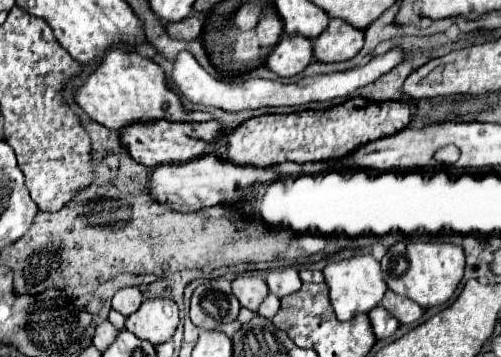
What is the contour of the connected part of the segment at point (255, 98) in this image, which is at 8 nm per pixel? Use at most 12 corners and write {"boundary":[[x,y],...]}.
{"boundary":[[399,49],[343,73],[297,83],[223,83],[189,51],[171,83],[223,111],[305,105],[349,97],[403,59]]}

